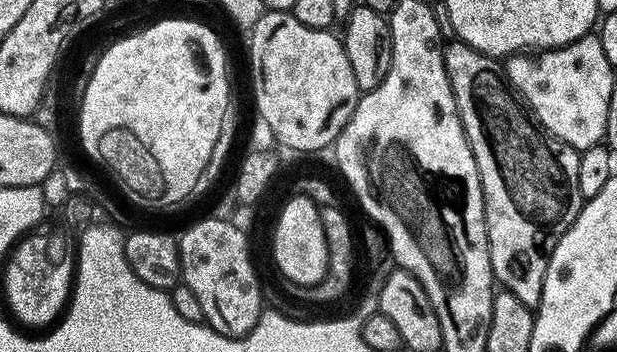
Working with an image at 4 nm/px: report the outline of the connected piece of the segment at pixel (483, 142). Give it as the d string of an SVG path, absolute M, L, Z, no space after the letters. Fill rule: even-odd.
M455 38L452 41L451 45L448 43L444 47L443 61L457 102L459 117L481 178L491 269L498 285L504 291L521 298L525 306L535 310L541 302L551 251L567 233L569 226L573 226L585 203L577 186L579 152L541 127L539 119L531 115L523 97L511 87L504 65L496 57L473 50L473 46L461 39Z

